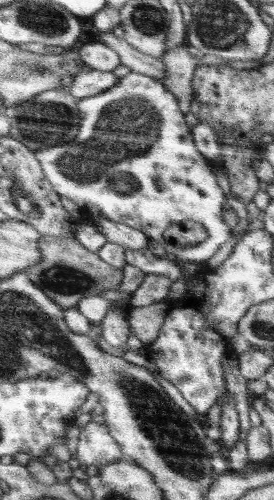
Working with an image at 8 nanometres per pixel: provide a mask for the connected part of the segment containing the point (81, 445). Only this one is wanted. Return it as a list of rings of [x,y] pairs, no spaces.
[[[87,422],[72,445],[73,455],[87,466],[107,465],[123,459],[121,446],[113,439],[105,425]]]

